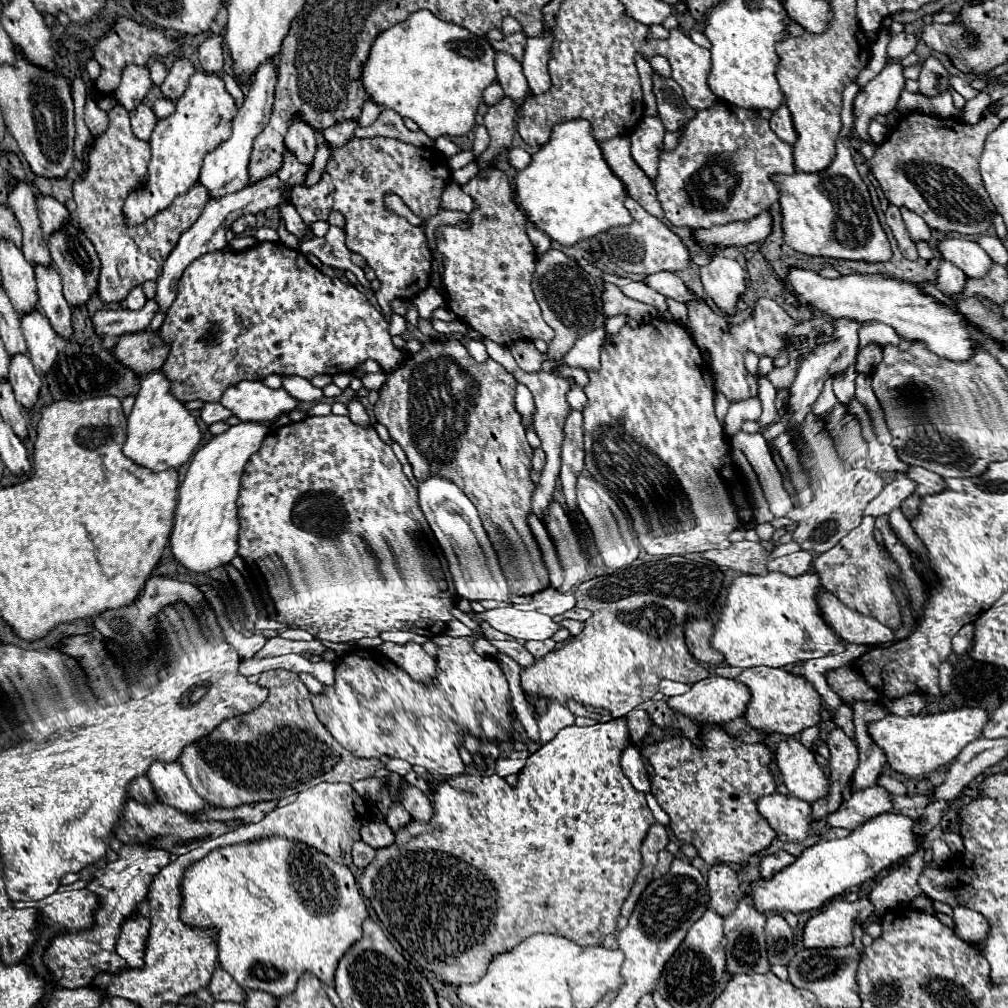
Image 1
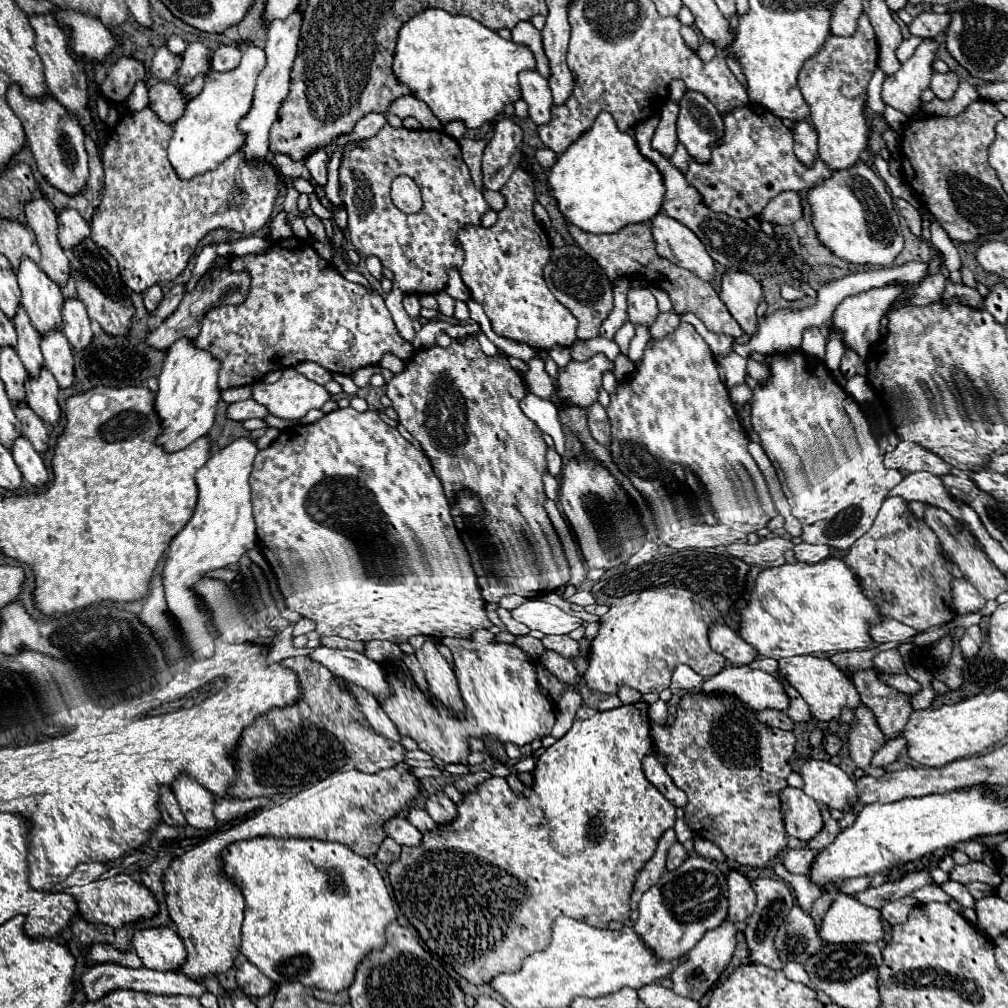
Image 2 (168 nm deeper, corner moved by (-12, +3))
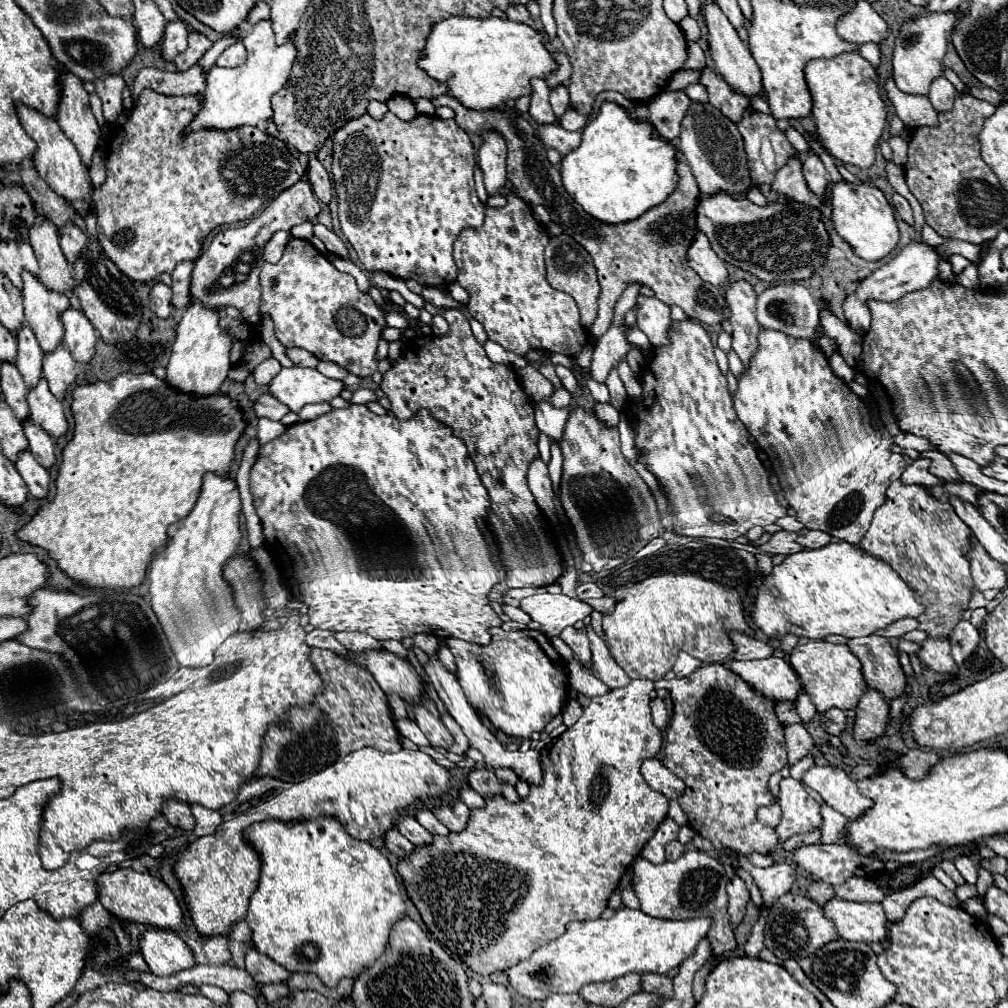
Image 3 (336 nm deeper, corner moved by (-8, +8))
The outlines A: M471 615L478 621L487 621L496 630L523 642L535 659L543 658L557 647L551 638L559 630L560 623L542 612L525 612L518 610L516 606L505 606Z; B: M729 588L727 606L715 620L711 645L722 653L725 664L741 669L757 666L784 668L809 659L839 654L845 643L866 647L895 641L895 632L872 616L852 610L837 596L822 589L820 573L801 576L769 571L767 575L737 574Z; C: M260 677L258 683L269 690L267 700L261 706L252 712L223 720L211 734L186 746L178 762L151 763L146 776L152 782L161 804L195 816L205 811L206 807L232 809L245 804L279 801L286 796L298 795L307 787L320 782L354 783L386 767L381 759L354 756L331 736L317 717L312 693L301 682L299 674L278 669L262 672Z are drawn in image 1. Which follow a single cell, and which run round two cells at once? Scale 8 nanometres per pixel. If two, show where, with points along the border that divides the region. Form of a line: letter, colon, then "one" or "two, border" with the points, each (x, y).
A: two, border (550, 639), (528, 639), (523, 642)
B: two, border (821, 588), (819, 599), (820, 611), (823, 614), (823, 618), (844, 643)
C: two, border (178, 761), (192, 789), (208, 806)

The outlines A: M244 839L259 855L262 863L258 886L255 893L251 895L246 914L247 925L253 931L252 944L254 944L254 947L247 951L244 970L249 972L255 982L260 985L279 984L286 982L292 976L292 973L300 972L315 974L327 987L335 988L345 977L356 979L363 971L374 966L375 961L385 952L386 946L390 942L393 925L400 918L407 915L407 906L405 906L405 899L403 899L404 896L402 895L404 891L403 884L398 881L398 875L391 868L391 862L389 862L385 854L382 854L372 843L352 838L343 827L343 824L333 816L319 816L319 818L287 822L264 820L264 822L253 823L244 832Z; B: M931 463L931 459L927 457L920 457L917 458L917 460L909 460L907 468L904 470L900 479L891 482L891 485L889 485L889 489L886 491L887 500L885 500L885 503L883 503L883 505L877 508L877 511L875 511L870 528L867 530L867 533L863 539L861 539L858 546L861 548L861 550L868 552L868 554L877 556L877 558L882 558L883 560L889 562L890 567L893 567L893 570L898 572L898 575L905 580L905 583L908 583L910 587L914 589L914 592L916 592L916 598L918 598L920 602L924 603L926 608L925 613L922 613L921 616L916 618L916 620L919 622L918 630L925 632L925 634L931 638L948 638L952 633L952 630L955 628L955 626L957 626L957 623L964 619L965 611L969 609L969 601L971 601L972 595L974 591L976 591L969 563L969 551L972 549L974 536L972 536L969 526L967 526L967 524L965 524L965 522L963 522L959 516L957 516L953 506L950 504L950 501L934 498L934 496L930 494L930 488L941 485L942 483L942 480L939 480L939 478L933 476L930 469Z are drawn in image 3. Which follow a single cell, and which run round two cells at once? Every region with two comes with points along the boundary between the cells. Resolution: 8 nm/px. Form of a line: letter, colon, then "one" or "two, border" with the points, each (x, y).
A: two, border (253, 947), (256, 947), (286, 967), (291, 973)
B: two, border (899, 479), (904, 483), (920, 483), (929, 489)

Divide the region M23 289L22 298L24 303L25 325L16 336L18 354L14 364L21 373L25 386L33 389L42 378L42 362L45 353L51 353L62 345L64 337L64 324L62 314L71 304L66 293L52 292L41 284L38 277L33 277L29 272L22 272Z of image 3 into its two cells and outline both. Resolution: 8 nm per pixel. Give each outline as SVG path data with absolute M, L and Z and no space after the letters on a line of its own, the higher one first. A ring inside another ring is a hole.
M22 272L22 280L25 323L33 330L43 352L51 353L63 343L62 314L71 306L69 297L45 288L29 272Z
M28 324L22 325L16 336L18 354L14 364L21 373L25 386L33 389L42 378L42 362L45 353L39 347L37 337Z

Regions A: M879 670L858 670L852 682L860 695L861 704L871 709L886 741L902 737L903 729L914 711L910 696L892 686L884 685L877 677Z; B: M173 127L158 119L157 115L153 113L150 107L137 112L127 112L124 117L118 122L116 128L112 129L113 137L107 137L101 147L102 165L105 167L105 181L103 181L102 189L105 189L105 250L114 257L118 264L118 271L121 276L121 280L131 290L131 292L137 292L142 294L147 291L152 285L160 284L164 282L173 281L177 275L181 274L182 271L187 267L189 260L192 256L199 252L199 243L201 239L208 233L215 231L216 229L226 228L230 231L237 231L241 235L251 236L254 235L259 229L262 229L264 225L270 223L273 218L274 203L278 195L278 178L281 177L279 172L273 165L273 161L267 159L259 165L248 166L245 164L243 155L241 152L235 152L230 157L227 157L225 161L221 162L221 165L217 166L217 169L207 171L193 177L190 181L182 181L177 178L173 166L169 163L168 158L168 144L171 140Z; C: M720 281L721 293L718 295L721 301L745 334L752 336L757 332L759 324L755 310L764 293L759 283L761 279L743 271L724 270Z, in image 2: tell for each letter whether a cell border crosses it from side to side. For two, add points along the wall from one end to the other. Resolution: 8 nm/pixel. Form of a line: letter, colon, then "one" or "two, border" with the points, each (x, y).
A: one
B: one
C: one

